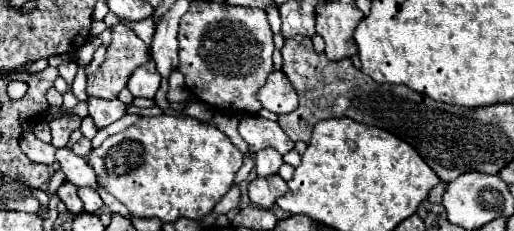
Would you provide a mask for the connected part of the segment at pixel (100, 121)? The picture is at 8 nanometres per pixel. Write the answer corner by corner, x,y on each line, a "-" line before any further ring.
90,98
88,100
88,110
90,116
96,124
98,130
110,126
112,122
120,120
126,114
126,104
118,102
118,100
100,100
100,98

